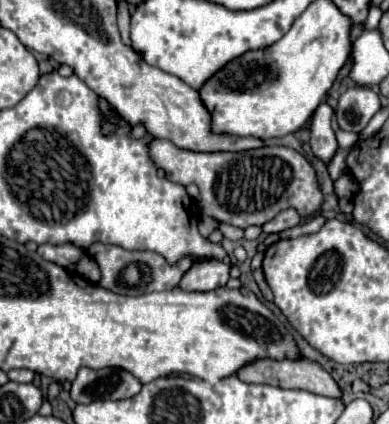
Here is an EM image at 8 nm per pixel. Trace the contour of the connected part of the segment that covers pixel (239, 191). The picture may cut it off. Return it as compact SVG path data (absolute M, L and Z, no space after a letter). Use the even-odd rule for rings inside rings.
M152 138L148 148L150 148L152 162L156 164L156 168L162 168L166 172L168 180L178 182L178 184L192 184L194 182L200 188L198 204L200 204L202 214L212 216L212 218L226 222L226 224L232 224L232 226L240 226L240 228L248 228L254 224L262 226L286 208L296 208L302 218L308 218L308 216L316 214L324 202L324 194L318 186L314 166L300 152L286 148L286 146L262 146L262 148L254 148L254 150L246 150L246 152L204 154L204 152L176 148L170 140Z

